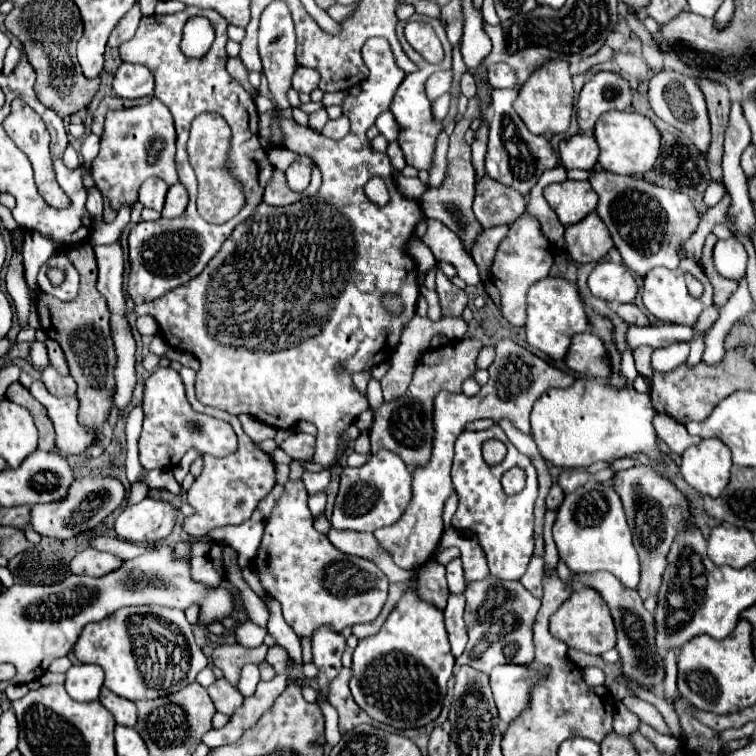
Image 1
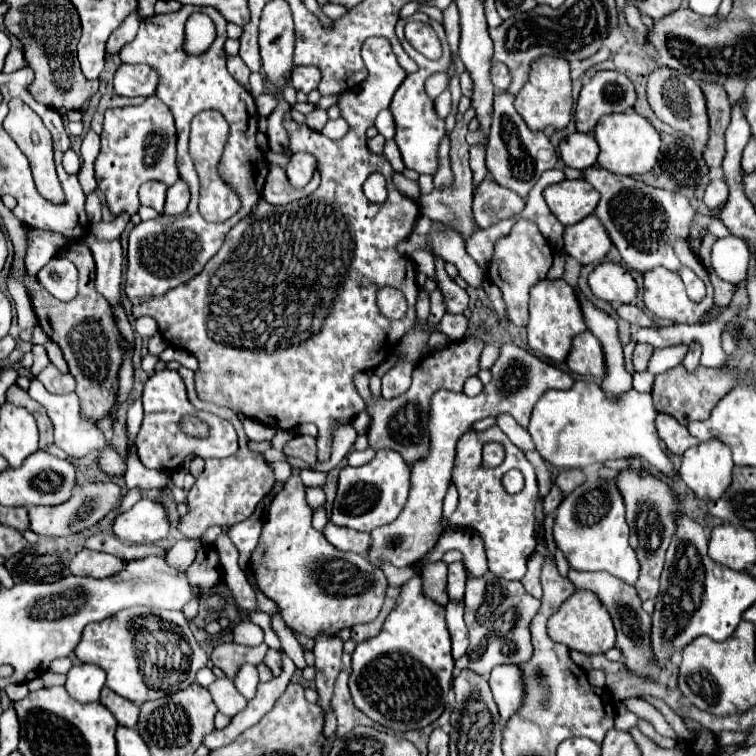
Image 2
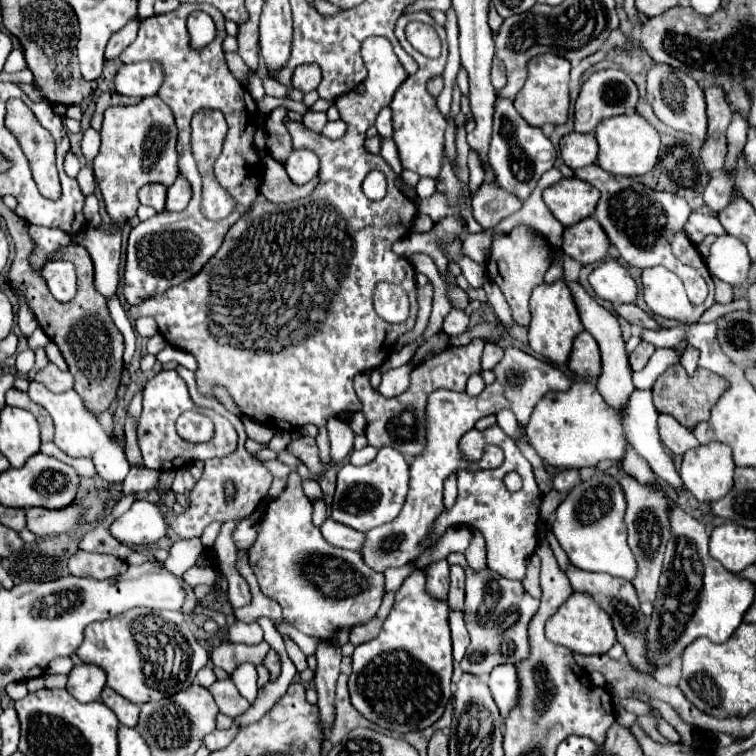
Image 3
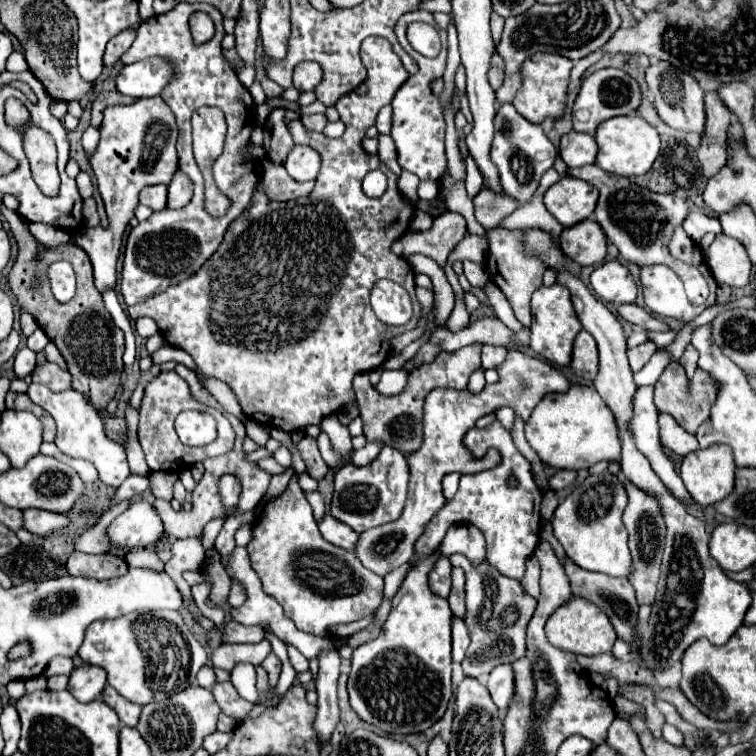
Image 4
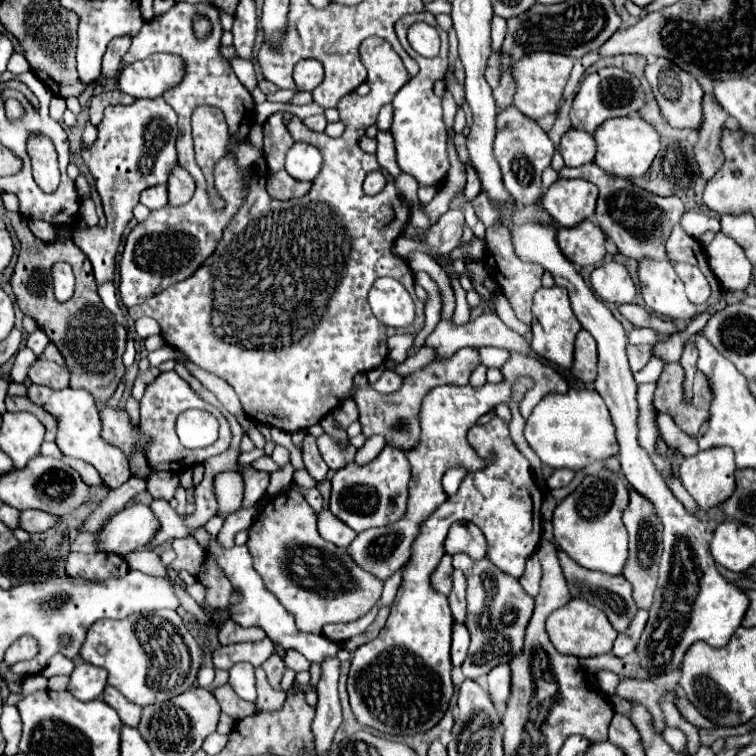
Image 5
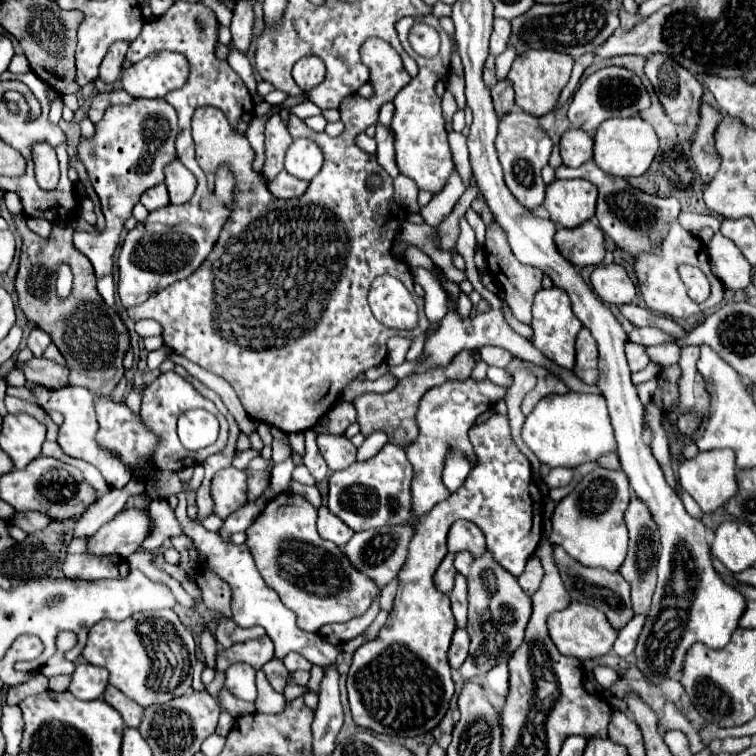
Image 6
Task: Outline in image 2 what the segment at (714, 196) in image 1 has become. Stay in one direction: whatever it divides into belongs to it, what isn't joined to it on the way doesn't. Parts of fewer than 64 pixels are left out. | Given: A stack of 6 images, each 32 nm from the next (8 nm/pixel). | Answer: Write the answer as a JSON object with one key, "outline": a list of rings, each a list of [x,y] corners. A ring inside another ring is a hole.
{"outline":[[[712,180],[706,188],[706,194],[704,194],[704,204],[708,208],[716,208],[720,206],[722,202],[726,202],[728,198],[728,186],[724,184],[724,180]]]}

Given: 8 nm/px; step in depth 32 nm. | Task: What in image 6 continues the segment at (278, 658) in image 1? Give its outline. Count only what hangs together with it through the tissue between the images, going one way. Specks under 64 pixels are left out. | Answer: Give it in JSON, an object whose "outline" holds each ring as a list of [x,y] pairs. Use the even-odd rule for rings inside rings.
{"outline":[[[278,658],[268,660],[268,662],[262,666],[262,670],[264,670],[264,674],[266,674],[268,682],[272,684],[272,688],[274,688],[274,690],[278,690],[278,692],[284,692],[288,670],[286,670],[286,666],[282,664],[282,660],[278,660]]]}

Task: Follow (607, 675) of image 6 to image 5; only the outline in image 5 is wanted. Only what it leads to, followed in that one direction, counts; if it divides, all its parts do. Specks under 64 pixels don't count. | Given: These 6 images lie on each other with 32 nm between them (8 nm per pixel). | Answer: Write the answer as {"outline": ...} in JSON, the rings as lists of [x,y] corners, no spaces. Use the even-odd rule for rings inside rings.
{"outline":[[[598,672],[598,686],[602,692],[606,692],[608,696],[614,696],[616,694],[616,688],[620,684],[620,678],[612,672]]]}

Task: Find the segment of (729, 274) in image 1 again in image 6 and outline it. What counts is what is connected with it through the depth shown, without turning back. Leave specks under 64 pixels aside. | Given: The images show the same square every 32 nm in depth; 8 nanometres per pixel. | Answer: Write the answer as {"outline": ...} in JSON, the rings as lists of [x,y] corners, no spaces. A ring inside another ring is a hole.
{"outline":[[[716,232],[706,250],[710,256],[712,272],[728,290],[744,290],[750,284],[752,266],[748,264],[748,260],[744,260],[744,254],[732,240]]]}

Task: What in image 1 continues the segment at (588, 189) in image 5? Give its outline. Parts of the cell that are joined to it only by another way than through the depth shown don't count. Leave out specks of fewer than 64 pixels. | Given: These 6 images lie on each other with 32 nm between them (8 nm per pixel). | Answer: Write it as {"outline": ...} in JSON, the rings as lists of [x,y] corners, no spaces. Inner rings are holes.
{"outline":[[[564,180],[560,184],[546,186],[544,198],[564,226],[580,222],[586,214],[594,212],[598,202],[598,196],[588,182],[576,180]]]}

